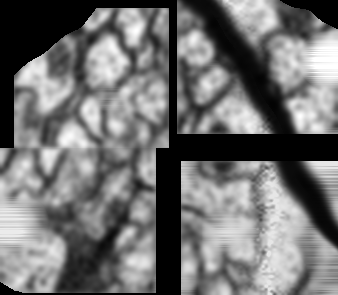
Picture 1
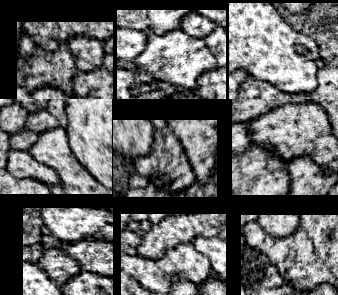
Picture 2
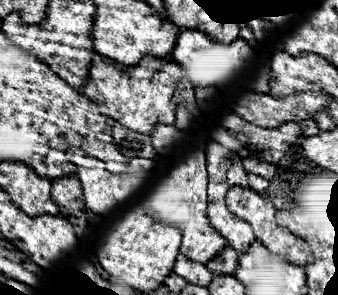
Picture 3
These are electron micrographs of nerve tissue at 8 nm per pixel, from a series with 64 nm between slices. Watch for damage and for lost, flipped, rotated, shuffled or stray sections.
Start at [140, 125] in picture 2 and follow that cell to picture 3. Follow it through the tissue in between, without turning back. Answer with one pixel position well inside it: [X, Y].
[260, 212]

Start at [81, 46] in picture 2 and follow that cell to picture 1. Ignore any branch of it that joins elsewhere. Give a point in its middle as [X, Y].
[204, 85]

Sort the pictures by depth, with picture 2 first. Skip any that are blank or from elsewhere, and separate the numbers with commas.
2, 3, 1

